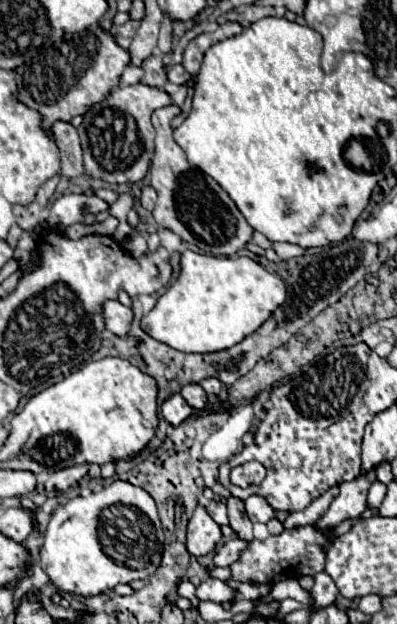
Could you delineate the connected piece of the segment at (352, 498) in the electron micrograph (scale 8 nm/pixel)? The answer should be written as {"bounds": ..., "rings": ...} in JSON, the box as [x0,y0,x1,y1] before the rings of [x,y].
{"bounds":[315,471,375,529],"rings":[[[369,471],[369,475],[359,475],[353,481],[341,483],[339,497],[331,503],[329,511],[315,523],[317,529],[335,529],[343,519],[357,517],[367,507],[367,491],[375,481],[375,471]]]}

